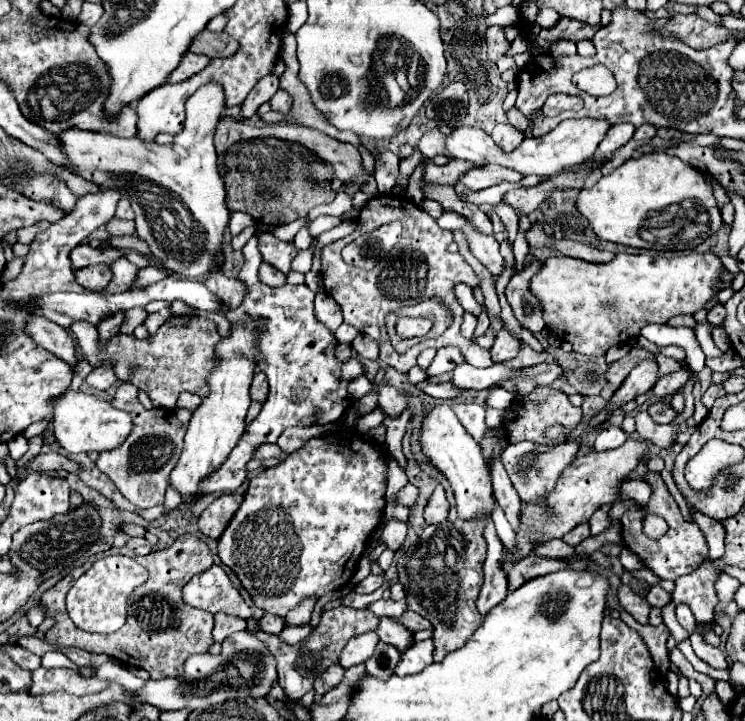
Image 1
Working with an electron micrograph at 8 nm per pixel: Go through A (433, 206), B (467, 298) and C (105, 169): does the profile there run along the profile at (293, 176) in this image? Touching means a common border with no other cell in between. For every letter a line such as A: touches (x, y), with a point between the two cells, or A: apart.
A: apart
B: apart
C: touches (224, 188)

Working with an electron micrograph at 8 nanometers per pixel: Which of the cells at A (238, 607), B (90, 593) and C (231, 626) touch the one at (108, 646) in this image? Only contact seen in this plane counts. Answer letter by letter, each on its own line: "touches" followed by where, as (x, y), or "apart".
A: touches (186, 584)
B: touches (126, 602)
C: touches (212, 628)

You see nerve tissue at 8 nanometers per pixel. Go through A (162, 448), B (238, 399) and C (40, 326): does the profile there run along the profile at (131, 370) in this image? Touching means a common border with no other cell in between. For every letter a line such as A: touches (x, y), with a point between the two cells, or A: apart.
A: touches (132, 384)
B: touches (213, 369)
C: touches (74, 340)

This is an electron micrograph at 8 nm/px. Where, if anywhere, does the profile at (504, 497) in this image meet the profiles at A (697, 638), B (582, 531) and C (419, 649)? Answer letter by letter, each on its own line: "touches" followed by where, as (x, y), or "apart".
A: apart
B: apart
C: apart

